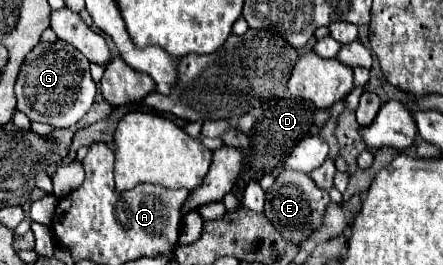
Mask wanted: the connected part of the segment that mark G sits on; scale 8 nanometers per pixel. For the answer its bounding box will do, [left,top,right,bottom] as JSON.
[16,41,98,127]

